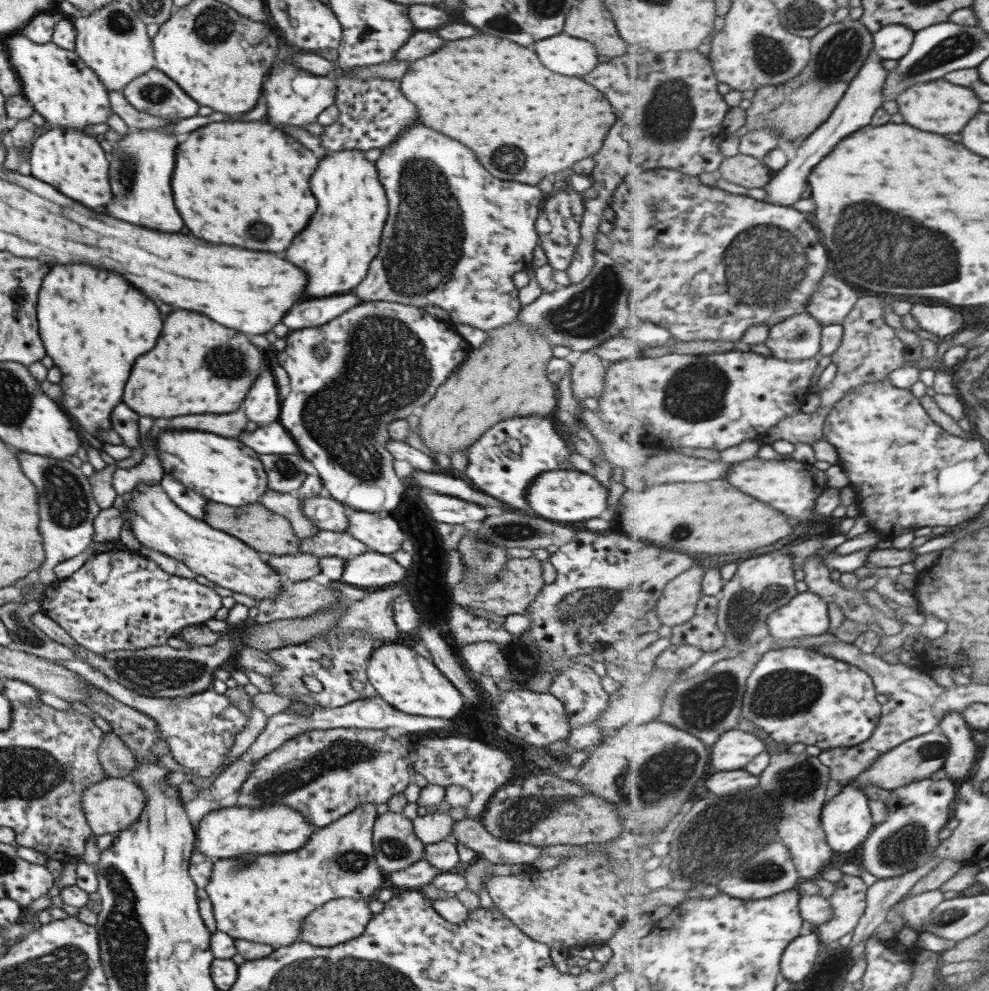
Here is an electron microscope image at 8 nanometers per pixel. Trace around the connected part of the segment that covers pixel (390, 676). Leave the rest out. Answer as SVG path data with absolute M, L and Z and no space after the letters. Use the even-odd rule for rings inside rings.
M376 644L365 668L367 681L375 689L377 697L394 710L426 718L455 718L465 700L449 680L430 662L403 644Z

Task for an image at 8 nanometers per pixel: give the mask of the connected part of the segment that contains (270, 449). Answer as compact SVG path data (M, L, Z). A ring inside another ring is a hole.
M275 421L264 427L258 427L251 432L241 434L241 442L260 454L299 454L296 442L285 431L285 428Z

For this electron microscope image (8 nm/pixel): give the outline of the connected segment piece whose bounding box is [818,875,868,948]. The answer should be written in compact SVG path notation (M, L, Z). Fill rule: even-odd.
M843 875L835 883L834 893L827 898L834 910L829 922L818 926L821 942L832 948L839 938L853 933L866 913L868 887L860 876Z

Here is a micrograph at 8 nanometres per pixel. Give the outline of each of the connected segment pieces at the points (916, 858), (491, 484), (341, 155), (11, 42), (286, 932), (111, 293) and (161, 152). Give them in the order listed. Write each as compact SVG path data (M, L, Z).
M939 770L921 782L891 790L891 796L884 802L888 806L888 817L886 821L875 823L864 842L860 853L861 867L879 879L885 879L903 876L929 864L942 843L939 834L951 818L951 810L954 810L951 802L955 796L958 796L958 790L945 770Z
M553 416L507 418L485 431L465 452L467 465L459 475L471 487L506 505L525 516L535 516L524 499L525 491L538 474L552 470L573 470L568 456L573 453L561 428Z
M361 150L333 152L319 159L315 172L309 178L309 188L317 200L317 210L311 216L305 230L301 230L301 234L297 234L291 246L285 250L285 260L289 260L291 264L295 264L307 274L305 296L321 298L321 296L329 296L331 292L341 294L351 290L363 280L363 276L367 274L369 262L378 253L378 242L388 214L385 192L381 184L377 182L375 166L372 162L365 160L364 152Z
M25 36L7 38L5 48L7 48L8 61L21 83L21 96L33 105L33 109L45 121L50 122L51 128L83 131L85 125L105 122L111 113L107 90L93 71L87 68L87 65L83 64L83 61L73 51L58 47L51 40L45 44L37 44L27 40Z
M365 803L331 824L315 828L301 850L261 856L240 854L213 861L208 883L203 889L212 906L216 930L234 939L261 942L273 948L287 946L297 942L299 924L303 920L301 916L307 916L311 910L333 898L359 900L373 894L383 878L372 847L372 826L376 815L375 805Z
M49 266L42 280L36 302L36 321L45 354L62 374L59 385L63 400L59 404L85 433L104 445L106 442L100 440L96 434L101 430L111 430L109 414L117 403L121 403L121 390L131 370L131 364L137 356L145 354L145 350L153 348L155 338L161 332L161 316L155 304L133 286L125 284L119 274L105 274L105 270L97 270L93 266Z
M133 129L112 144L113 150L106 154L106 159L113 202L105 206L105 214L149 230L179 232L183 228L183 222L173 208L169 186L175 146L175 135L153 129Z

